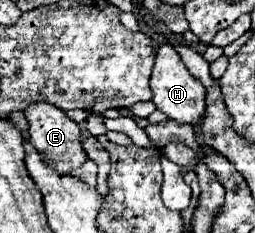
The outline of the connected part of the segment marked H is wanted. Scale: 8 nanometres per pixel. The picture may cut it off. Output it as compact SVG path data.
M162 44L156 50L156 62L152 68L150 88L154 92L156 108L162 110L168 118L182 122L182 124L198 124L202 120L204 110L206 110L206 104L204 104L206 90L194 76L190 76L184 62L178 58L176 50L170 44Z

